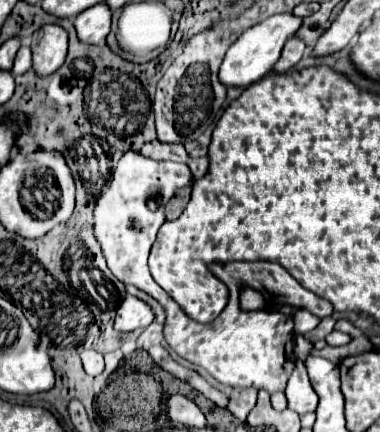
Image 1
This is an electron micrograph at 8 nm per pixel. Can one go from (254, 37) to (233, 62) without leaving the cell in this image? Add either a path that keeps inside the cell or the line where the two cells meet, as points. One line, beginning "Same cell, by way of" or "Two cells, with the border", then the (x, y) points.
Same cell, by way of (244, 50)

